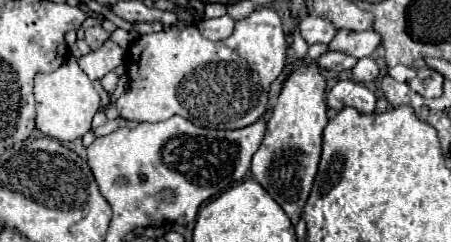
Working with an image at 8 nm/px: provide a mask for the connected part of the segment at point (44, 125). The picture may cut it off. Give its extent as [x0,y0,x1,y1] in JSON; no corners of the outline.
[34,58,100,142]

